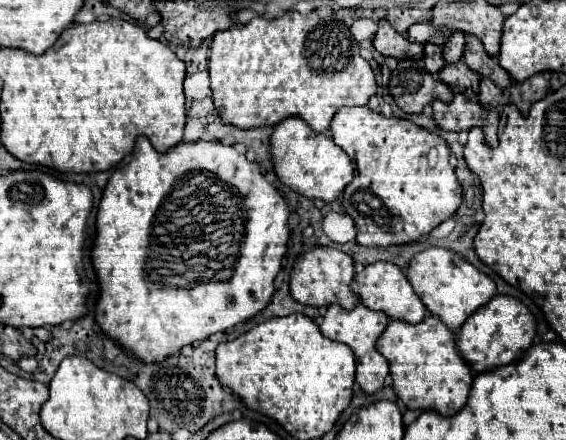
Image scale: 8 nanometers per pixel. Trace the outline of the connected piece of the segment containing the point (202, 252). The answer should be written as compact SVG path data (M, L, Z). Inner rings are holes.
M138 136L134 152L132 152L132 160L126 166L114 170L98 206L98 216L96 216L98 234L96 234L96 242L92 250L92 262L100 280L100 298L96 304L98 326L112 340L120 342L120 346L132 350L140 360L158 362L178 352L186 344L206 340L214 332L230 330L232 326L252 318L254 314L258 314L260 310L268 306L274 294L274 280L282 268L282 258L288 250L288 238L290 238L288 218L290 218L290 208L288 208L286 198L264 178L258 162L250 162L244 152L236 150L236 146L228 146L218 140L212 140L212 142L198 140L198 142L180 142L168 152L158 152L148 142L146 136Z

